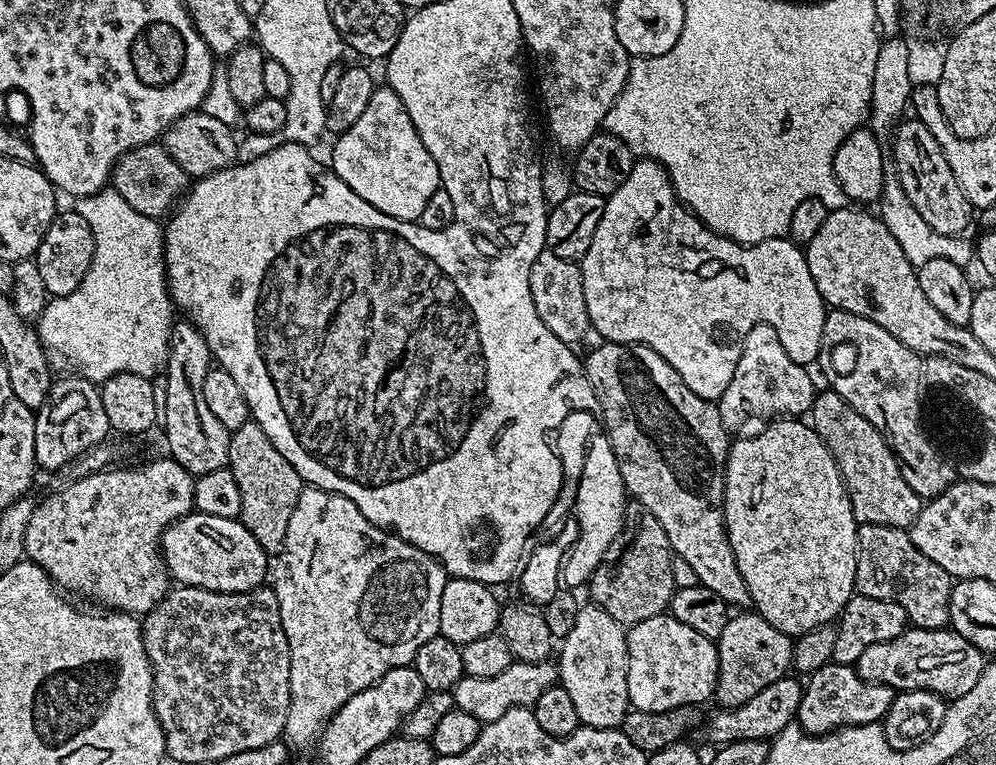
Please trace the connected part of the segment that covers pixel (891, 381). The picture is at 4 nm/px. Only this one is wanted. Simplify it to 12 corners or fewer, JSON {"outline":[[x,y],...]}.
{"outline":[[832,310],[819,366],[886,437],[921,501],[956,483],[920,425],[922,360]]}

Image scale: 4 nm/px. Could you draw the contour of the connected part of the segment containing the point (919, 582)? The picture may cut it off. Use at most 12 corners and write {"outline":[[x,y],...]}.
{"outline":[[856,529],[856,592],[948,628],[954,578],[905,529]]}

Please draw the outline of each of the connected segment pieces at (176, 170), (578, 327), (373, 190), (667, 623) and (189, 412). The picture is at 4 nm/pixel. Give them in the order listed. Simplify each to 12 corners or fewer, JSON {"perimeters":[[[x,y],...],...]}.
{"perimeters":[[[160,142],[120,157],[110,188],[157,221],[190,178]],[[545,250],[530,294],[546,330],[569,346],[590,327],[579,263]],[[378,86],[331,171],[419,221],[440,168],[402,98]],[[670,614],[627,629],[628,702],[716,694],[716,642]],[[192,322],[168,343],[167,455],[192,473],[228,463],[230,430],[206,407],[214,357]]]}

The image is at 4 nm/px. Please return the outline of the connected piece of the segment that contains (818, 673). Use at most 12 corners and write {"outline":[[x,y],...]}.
{"outline":[[827,664],[795,723],[812,736],[880,724],[896,689]]}

